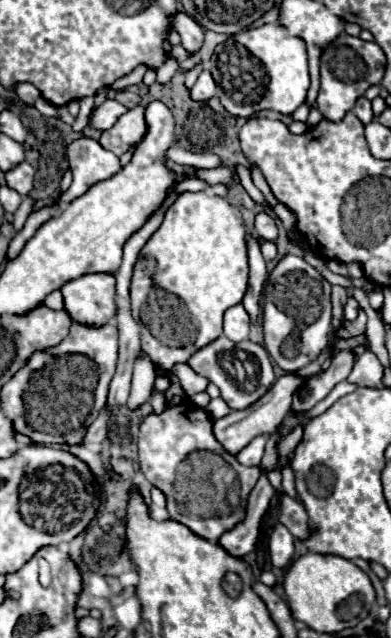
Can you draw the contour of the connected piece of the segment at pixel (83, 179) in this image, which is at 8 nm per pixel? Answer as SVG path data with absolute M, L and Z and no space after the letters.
M85 136L71 142L71 146L67 148L67 158L73 172L73 182L69 190L59 196L61 204L67 204L83 196L87 188L91 188L101 180L111 178L121 170L119 158L113 152L105 150L97 140Z

